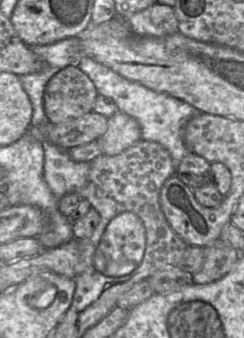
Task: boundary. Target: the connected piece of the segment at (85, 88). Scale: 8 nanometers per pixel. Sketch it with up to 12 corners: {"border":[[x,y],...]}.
{"border":[[76,65],[46,84],[53,124],[93,112],[97,90]]}

